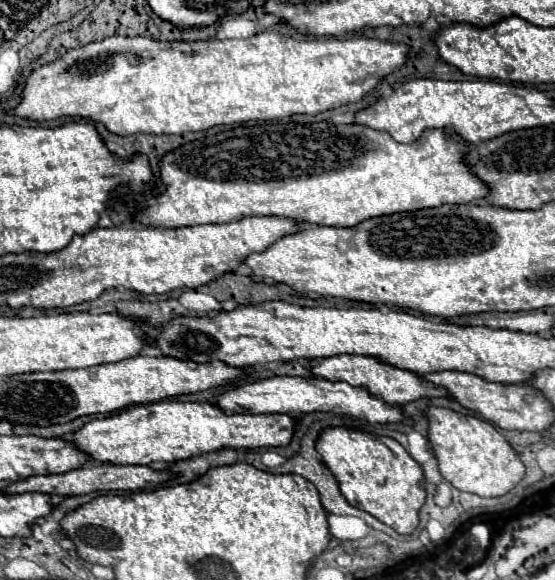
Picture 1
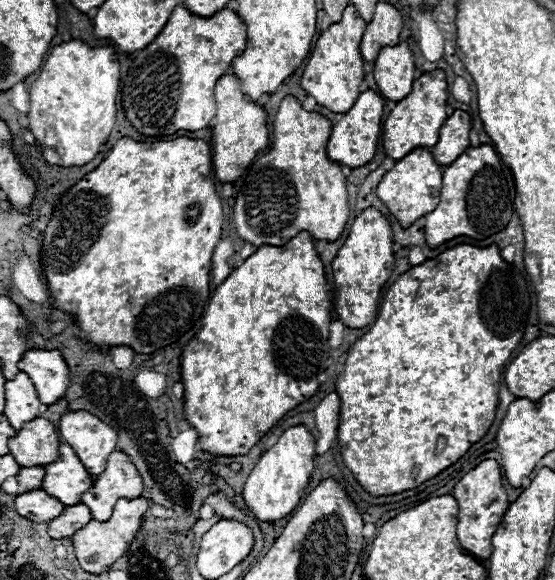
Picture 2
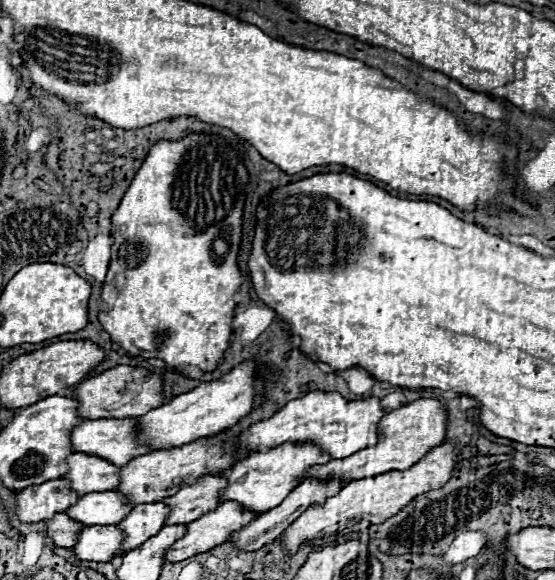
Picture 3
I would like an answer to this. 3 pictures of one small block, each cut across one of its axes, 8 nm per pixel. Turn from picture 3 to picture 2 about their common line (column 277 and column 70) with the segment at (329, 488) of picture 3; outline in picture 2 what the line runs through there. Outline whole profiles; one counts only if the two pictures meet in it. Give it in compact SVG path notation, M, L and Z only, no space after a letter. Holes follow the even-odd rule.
M82 502L72 506L72 508L64 508L64 512L56 518L48 522L48 534L54 540L60 538L72 538L80 528L84 528L88 522L92 520L92 514L88 510L88 506L84 506Z

